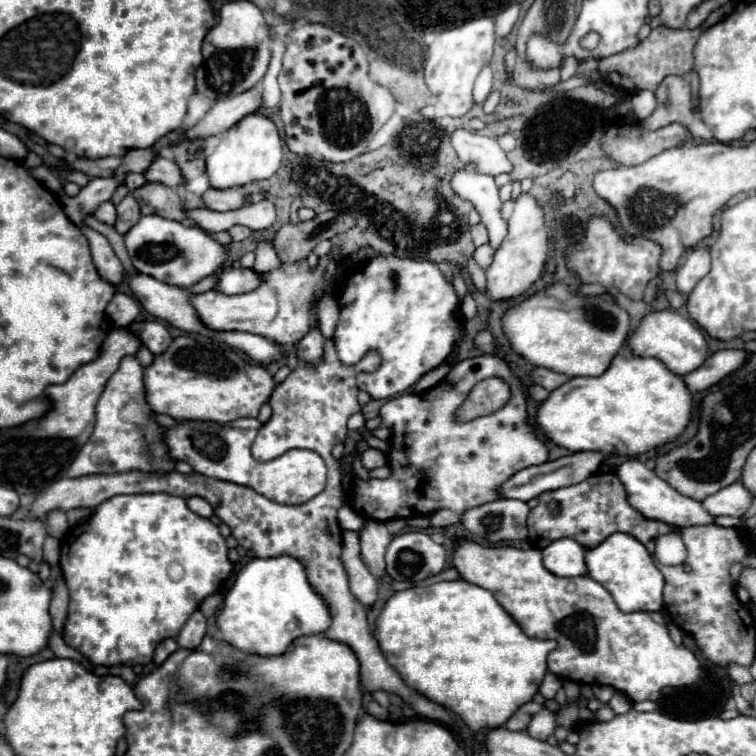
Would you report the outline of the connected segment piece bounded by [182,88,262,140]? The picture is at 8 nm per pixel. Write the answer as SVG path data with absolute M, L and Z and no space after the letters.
M252 88L246 92L240 92L238 96L220 100L214 104L214 108L194 126L190 128L182 138L210 138L226 132L230 126L238 124L238 120L246 118L250 112L258 112L262 108L262 96Z

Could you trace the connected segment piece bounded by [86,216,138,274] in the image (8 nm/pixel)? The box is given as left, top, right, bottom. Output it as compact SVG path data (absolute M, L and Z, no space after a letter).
M86 216L86 224L108 238L108 242L112 244L112 248L114 248L114 252L116 252L116 256L118 256L118 260L122 262L122 266L124 266L126 272L138 274L138 270L134 268L134 264L132 264L132 260L130 260L130 256L128 256L128 252L126 252L126 248L124 248L124 238L122 238L122 234L118 234L112 226L106 226L106 224L98 222L94 216Z

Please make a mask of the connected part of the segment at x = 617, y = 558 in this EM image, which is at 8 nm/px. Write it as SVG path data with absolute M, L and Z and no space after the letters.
M612 534L608 536L598 548L590 548L586 552L586 568L592 580L598 580L610 596L614 598L616 606L622 612L654 612L662 610L662 588L664 576L654 566L648 550L642 542L628 534Z

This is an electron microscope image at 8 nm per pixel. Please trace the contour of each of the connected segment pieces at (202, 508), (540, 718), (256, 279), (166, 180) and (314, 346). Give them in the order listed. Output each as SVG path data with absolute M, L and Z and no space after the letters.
M194 496L194 498L188 498L186 502L188 502L188 508L190 508L194 514L202 516L202 518L210 518L210 516L214 514L212 506L210 506L210 504L208 504L204 498L198 498L198 496Z
M542 708L542 712L538 712L538 716L532 716L530 724L528 724L528 734L536 740L546 740L556 728L556 720L554 714L548 708Z
M228 268L218 274L218 284L214 290L220 290L224 294L244 294L258 288L260 282L260 274L254 270Z
M156 156L150 166L146 168L144 172L144 178L148 182L160 182L160 184L166 184L166 186L176 186L176 184L182 184L182 174L180 170L176 168L174 160L168 160L168 158L160 158Z
M318 328L310 330L300 342L298 342L298 358L304 360L306 364L316 364L320 362L322 358L322 344L324 344L324 338L320 334Z

